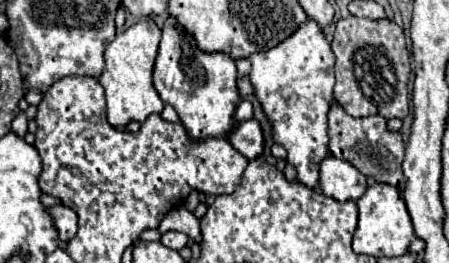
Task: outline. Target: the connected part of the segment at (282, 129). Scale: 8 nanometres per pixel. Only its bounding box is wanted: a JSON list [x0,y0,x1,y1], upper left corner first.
[251,18,335,188]

